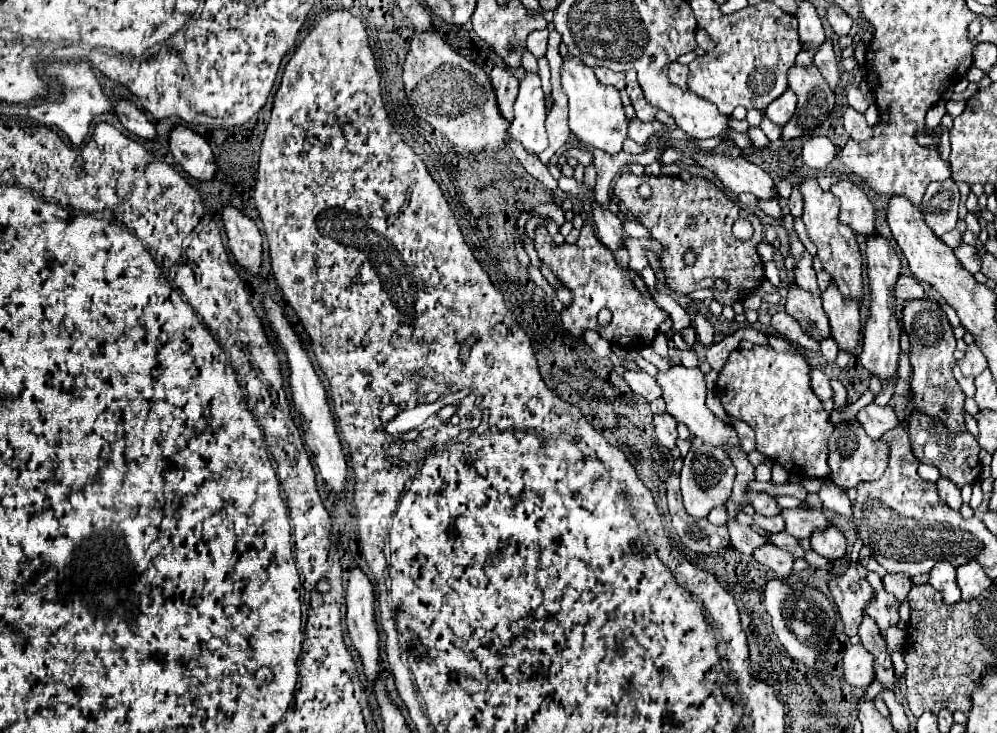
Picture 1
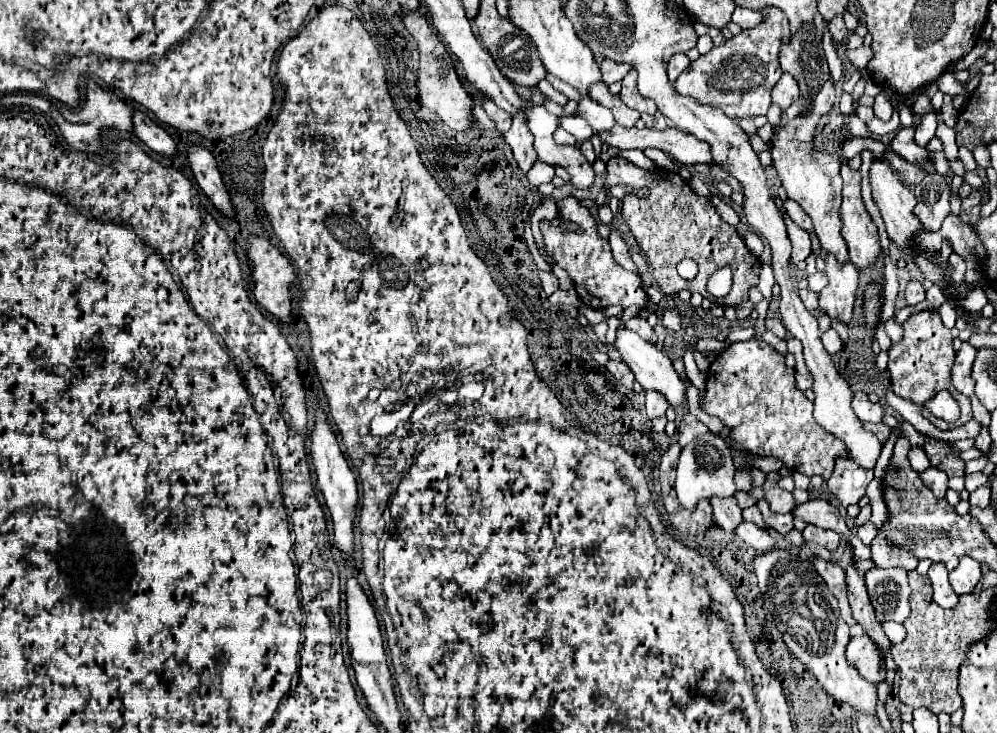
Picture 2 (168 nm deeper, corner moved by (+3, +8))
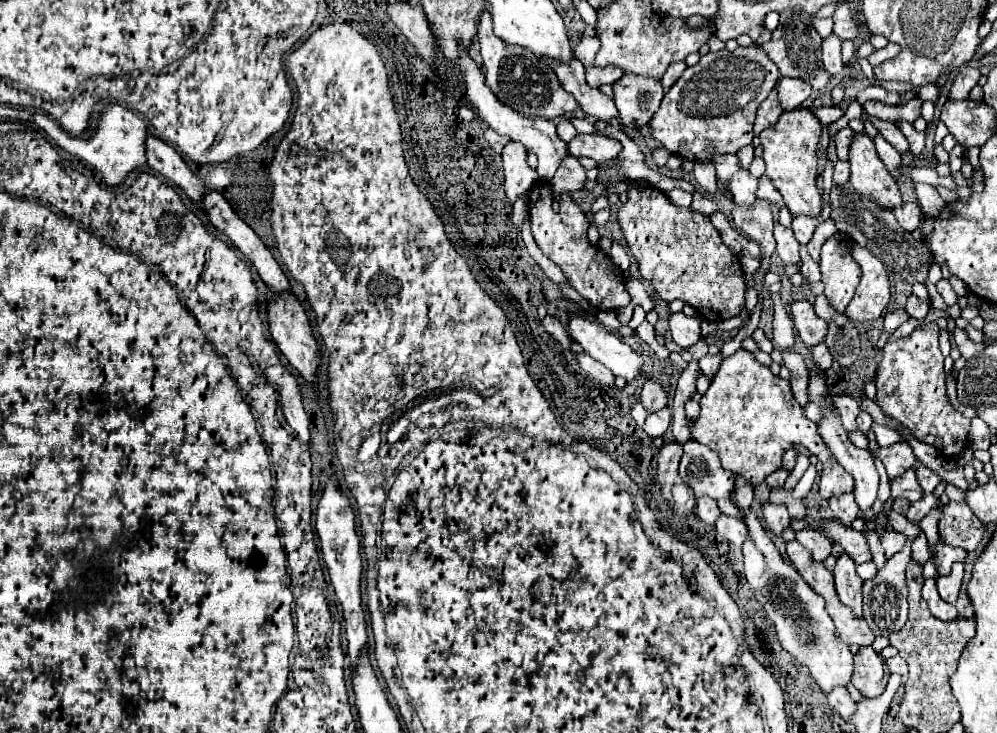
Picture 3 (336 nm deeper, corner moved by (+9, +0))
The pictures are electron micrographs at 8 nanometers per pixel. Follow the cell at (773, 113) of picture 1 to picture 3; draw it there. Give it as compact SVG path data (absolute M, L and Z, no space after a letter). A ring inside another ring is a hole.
M782 77L776 85L776 91L778 91L778 101L780 101L780 107L784 111L792 111L792 109L798 109L800 105L804 105L808 101L808 97L812 95L812 89L808 83L800 81L800 79L788 79L788 77Z

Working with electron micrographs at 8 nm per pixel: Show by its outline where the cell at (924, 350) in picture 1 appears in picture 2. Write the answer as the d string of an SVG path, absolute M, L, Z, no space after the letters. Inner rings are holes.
M920 311L920 313L914 313L910 315L910 319L904 323L904 337L900 343L892 345L890 351L890 361L888 361L888 373L890 373L890 385L892 385L892 391L916 405L922 407L922 415L932 421L938 429L956 429L956 427L962 427L964 423L968 423L972 419L972 409L970 409L970 399L964 397L962 393L958 393L952 385L952 379L950 379L950 371L952 371L952 365L954 365L954 353L953 337L950 333L950 329L942 323L938 311ZM948 389L950 395L958 401L960 405L960 419L954 421L954 423L946 423L938 417L934 417L928 409L924 409L924 403L928 399L932 399L938 391L944 391Z

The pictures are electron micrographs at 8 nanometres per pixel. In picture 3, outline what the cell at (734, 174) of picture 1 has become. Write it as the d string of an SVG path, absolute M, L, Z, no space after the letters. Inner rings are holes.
M594 133L594 135L576 135L568 143L568 153L574 157L586 155L598 163L616 159L622 153L622 143L614 137L608 137L604 133Z

